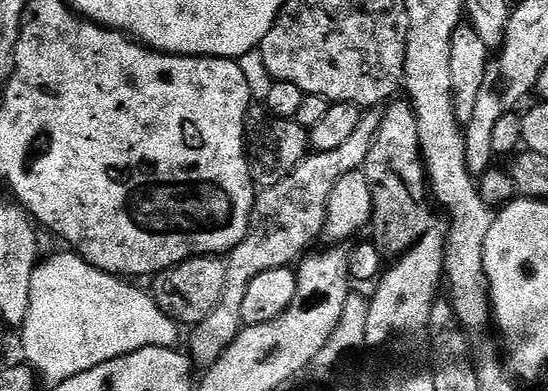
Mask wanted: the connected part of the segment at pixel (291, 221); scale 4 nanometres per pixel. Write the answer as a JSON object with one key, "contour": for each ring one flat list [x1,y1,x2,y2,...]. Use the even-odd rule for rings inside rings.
{"contour":[[367,111,352,134,339,147,307,155,296,166,296,170,284,178,284,182,257,193,246,237,229,253,226,260,228,282,224,286,224,298,220,298,216,310,212,310,204,322,193,325,191,332,194,333,190,336,188,352,195,365,209,366,217,362,222,351,242,331,244,293,248,286,252,286,252,278,256,278,256,274,264,274,264,270,291,267,311,247,309,244,322,236,330,192,336,190,336,182,340,182,344,174,357,172,365,165,368,150,372,150,374,135,378,133,381,121,381,111]]}

